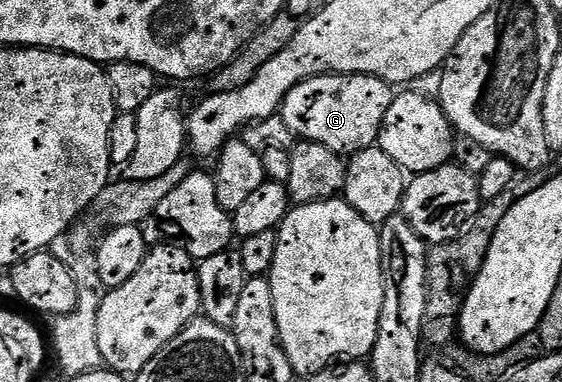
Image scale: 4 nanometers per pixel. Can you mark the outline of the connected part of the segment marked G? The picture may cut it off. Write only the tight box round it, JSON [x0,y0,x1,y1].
[281,74,393,154]

